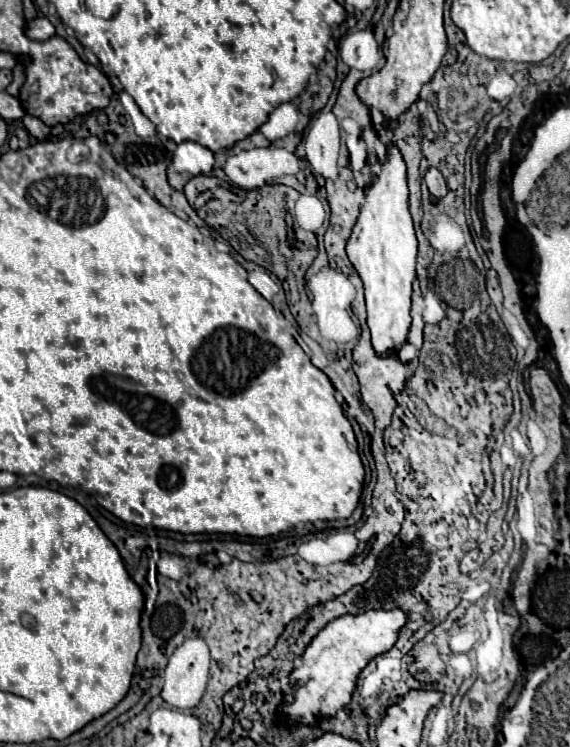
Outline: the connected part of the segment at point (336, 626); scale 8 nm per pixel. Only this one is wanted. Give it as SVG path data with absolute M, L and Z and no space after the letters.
M401 607L395 609L371 609L359 615L343 615L331 621L305 649L299 667L291 673L291 693L285 695L281 713L291 721L315 725L315 717L331 717L337 709L351 701L355 681L371 659L389 651L399 637L399 631L407 623L407 613Z

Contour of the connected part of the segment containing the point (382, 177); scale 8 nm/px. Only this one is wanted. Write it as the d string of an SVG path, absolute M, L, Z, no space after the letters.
M389 145L387 161L383 163L377 179L367 187L365 203L359 209L359 219L347 241L347 257L365 285L367 325L371 329L371 343L379 355L385 355L389 347L403 347L411 325L409 307L411 283L415 279L417 237L407 201L405 161L401 151L395 145Z

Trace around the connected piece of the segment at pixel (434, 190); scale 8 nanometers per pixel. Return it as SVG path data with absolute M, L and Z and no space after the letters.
M431 167L431 169L425 173L425 183L427 183L429 193L431 193L433 197L441 199L441 197L447 195L447 185L445 185L445 179L443 179L443 175L441 175L439 169L433 169L433 167Z

